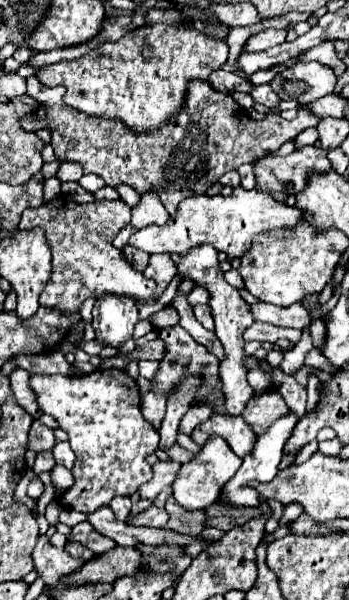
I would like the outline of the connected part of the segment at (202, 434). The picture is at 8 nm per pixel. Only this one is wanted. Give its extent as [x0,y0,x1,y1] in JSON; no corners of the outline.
[191,413,257,457]

